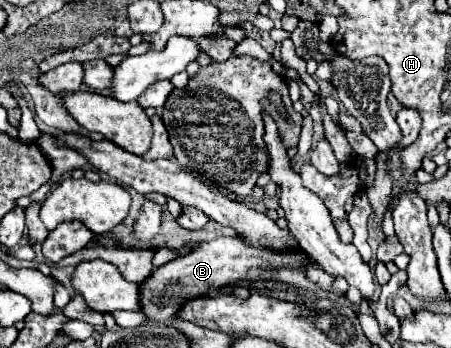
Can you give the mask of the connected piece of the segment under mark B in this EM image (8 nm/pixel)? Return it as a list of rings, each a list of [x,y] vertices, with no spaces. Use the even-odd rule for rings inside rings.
[[[214,238],[206,244],[196,246],[182,258],[174,258],[168,264],[154,268],[152,274],[140,284],[140,306],[146,322],[166,322],[176,310],[190,298],[218,294],[220,288],[232,286],[238,280],[280,280],[310,288],[312,284],[302,276],[302,256],[270,256],[262,248],[250,248],[242,244],[242,238]]]

